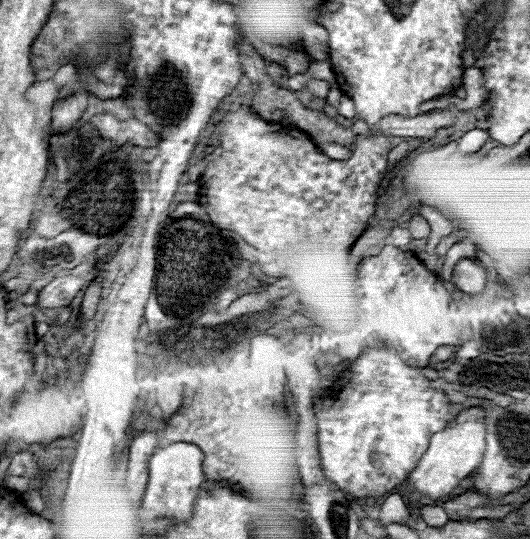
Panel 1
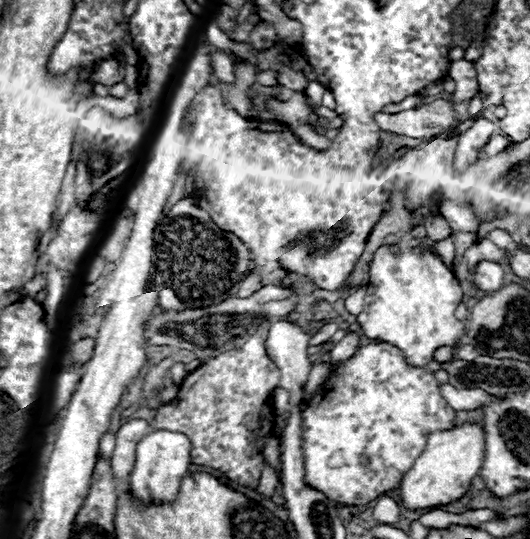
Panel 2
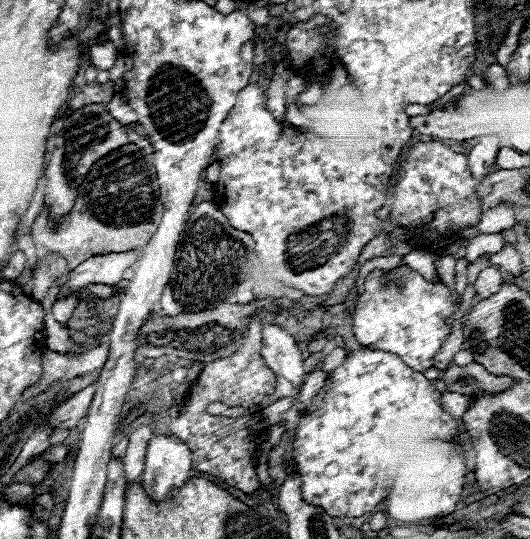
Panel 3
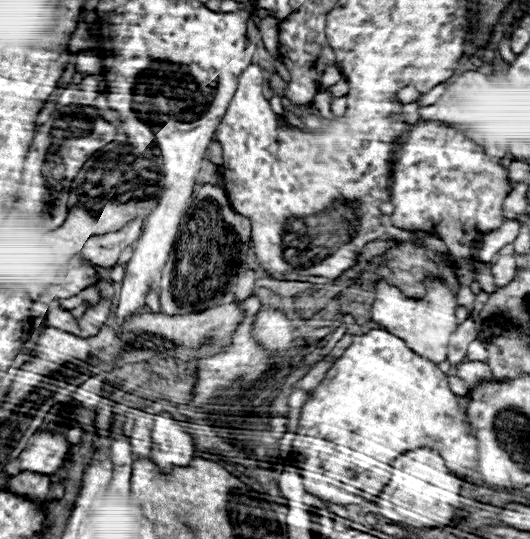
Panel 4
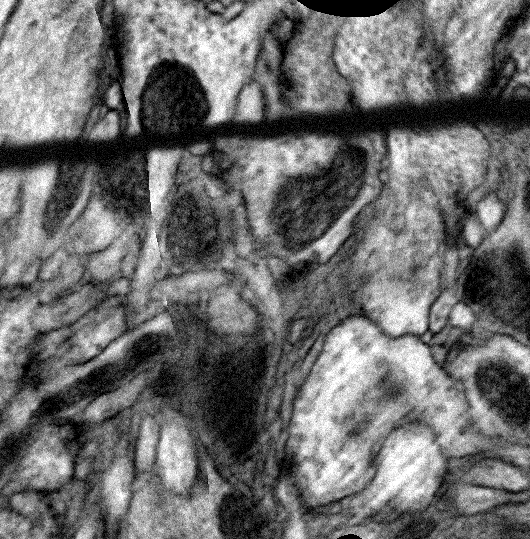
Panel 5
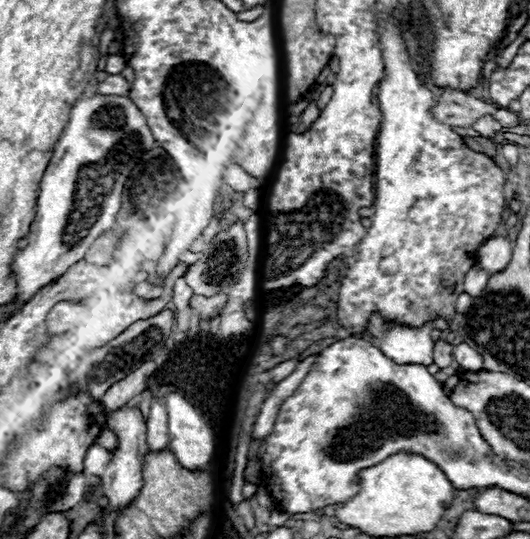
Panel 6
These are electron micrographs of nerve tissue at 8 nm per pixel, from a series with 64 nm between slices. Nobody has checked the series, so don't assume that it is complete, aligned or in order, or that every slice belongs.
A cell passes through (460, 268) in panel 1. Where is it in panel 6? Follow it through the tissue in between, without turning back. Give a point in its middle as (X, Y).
(496, 252)

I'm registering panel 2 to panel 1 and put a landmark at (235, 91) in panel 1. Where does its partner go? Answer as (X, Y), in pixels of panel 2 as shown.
(205, 91)

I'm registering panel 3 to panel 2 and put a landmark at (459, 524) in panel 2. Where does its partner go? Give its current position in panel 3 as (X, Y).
(449, 530)

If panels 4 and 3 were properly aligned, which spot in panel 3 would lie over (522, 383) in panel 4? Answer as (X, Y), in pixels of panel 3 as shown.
(514, 385)

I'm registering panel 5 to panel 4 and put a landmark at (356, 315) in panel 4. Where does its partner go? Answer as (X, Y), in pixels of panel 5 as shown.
(339, 302)

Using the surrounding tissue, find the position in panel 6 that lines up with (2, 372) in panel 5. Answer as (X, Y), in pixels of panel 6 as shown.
(19, 369)

